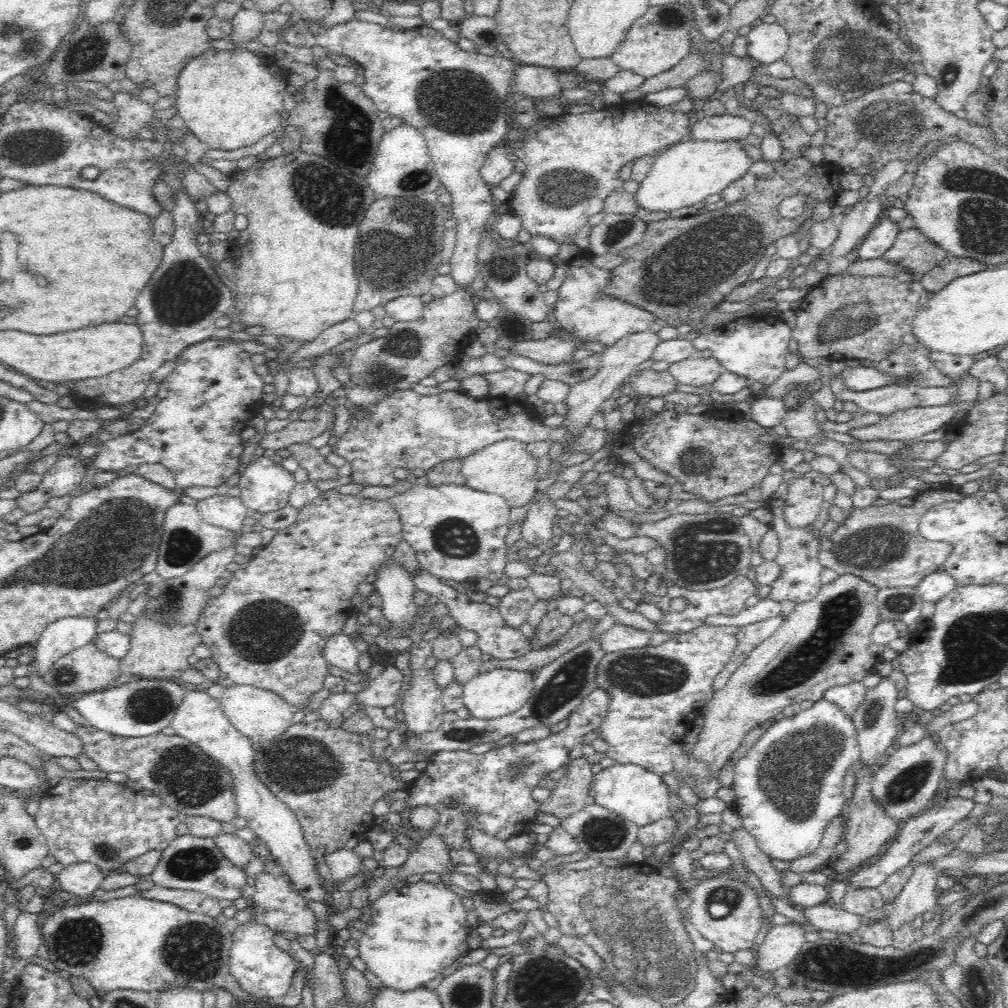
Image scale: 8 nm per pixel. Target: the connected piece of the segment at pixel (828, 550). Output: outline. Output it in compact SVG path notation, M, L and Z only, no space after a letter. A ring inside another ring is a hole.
M945 484L936 491L920 492L912 506L882 502L867 509L856 509L831 537L819 544L819 562L838 574L855 574L878 589L917 586L933 572L942 569L953 546L944 541L926 541L920 534L920 521L934 505L958 499L959 487Z

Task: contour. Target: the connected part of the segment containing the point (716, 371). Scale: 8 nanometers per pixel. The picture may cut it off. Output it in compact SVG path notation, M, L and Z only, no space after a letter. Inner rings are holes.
M698 356L675 362L669 366L667 371L678 384L710 389L711 384L724 370L714 357Z

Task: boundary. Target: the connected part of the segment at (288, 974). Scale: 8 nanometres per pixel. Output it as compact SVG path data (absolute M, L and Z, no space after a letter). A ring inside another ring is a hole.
M257 921L240 925L232 935L228 966L241 989L250 995L265 999L278 998L284 996L292 986L299 963L290 950L282 950L274 943L274 936L274 930Z

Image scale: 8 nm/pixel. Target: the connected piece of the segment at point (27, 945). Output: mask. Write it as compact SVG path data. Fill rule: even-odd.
M22 909L17 916L15 942L9 950L9 959L25 958L32 960L43 944L42 933L38 926L39 913L26 912Z

